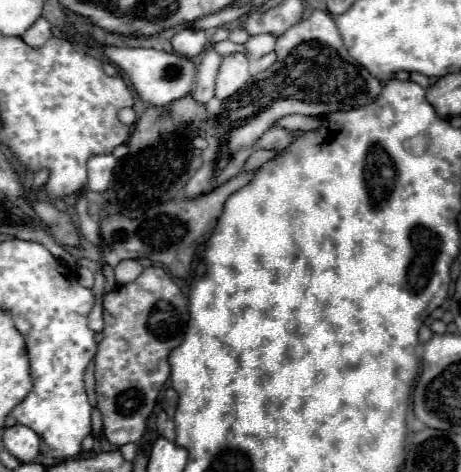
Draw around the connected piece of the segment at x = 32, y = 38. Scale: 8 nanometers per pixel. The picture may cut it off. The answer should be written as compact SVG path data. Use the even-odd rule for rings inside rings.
M43 16L23 34L23 40L33 48L43 46L49 38L51 38L51 24Z

